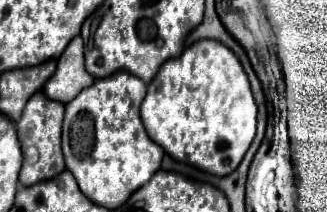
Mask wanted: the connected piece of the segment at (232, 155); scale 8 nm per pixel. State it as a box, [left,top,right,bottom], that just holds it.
[140,39,256,175]

